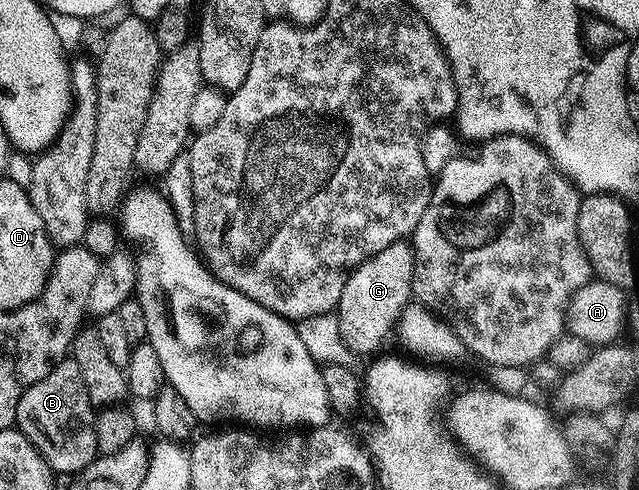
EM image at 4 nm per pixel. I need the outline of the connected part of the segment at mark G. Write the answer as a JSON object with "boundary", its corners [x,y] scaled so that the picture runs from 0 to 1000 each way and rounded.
{"boundary":[[[631,490],[621,494],[620,498],[607,498],[607,506],[595,506],[595,514],[588,514],[579,527],[571,527],[571,531],[560,543],[554,547],[554,553],[545,563],[545,571],[538,580],[538,596],[532,596],[532,612],[529,614],[526,627],[526,647],[531,657],[531,678],[532,686],[537,690],[537,700],[548,712],[554,727],[563,727],[563,722],[579,722],[584,724],[592,704],[603,694],[604,688],[612,688],[613,671],[618,667],[624,645],[629,643],[631,629],[643,614],[645,594],[642,588],[642,573],[648,561],[648,518],[645,512],[645,502],[640,492]]]}

